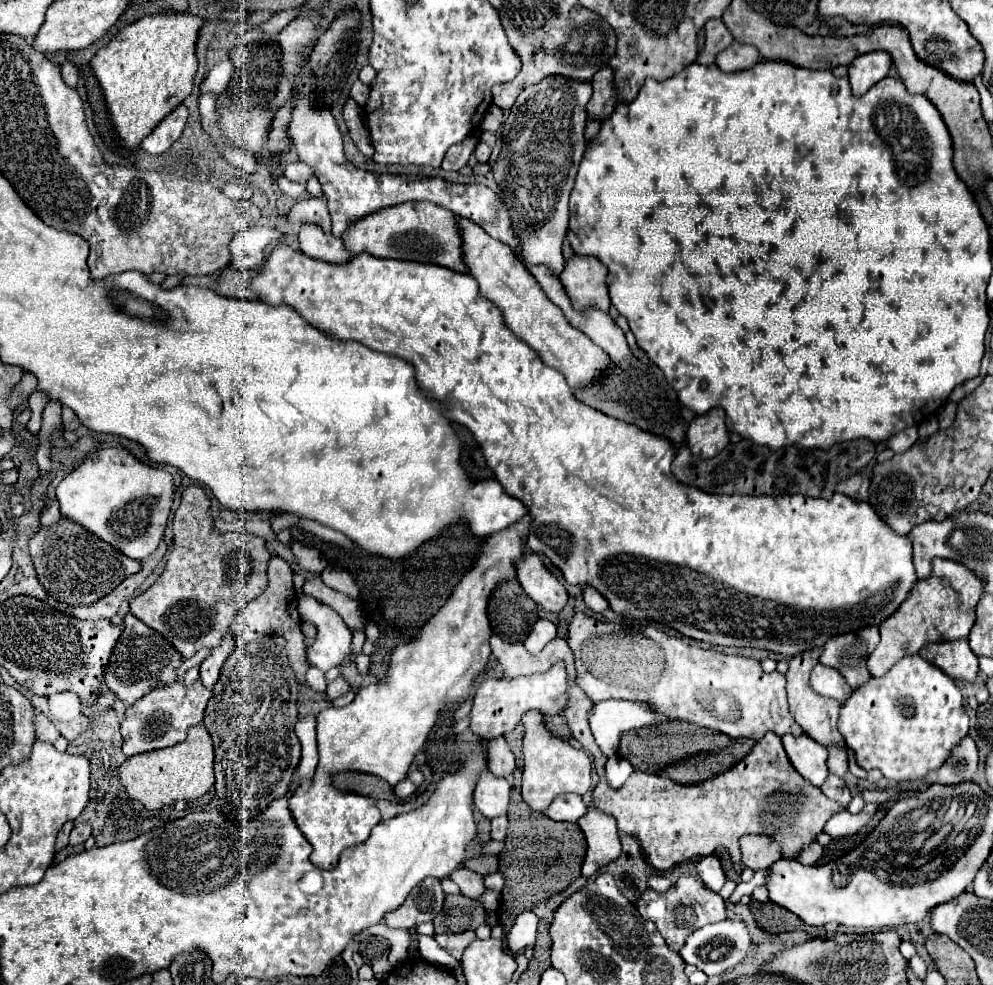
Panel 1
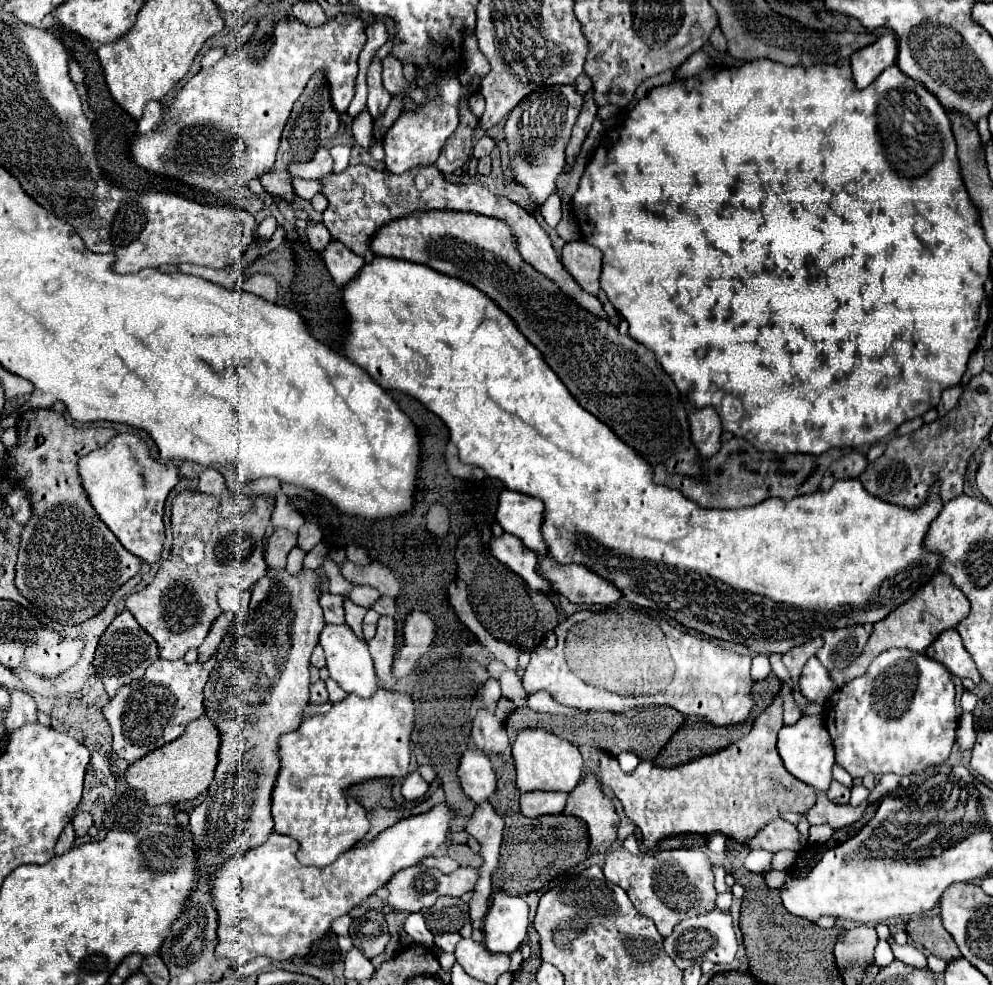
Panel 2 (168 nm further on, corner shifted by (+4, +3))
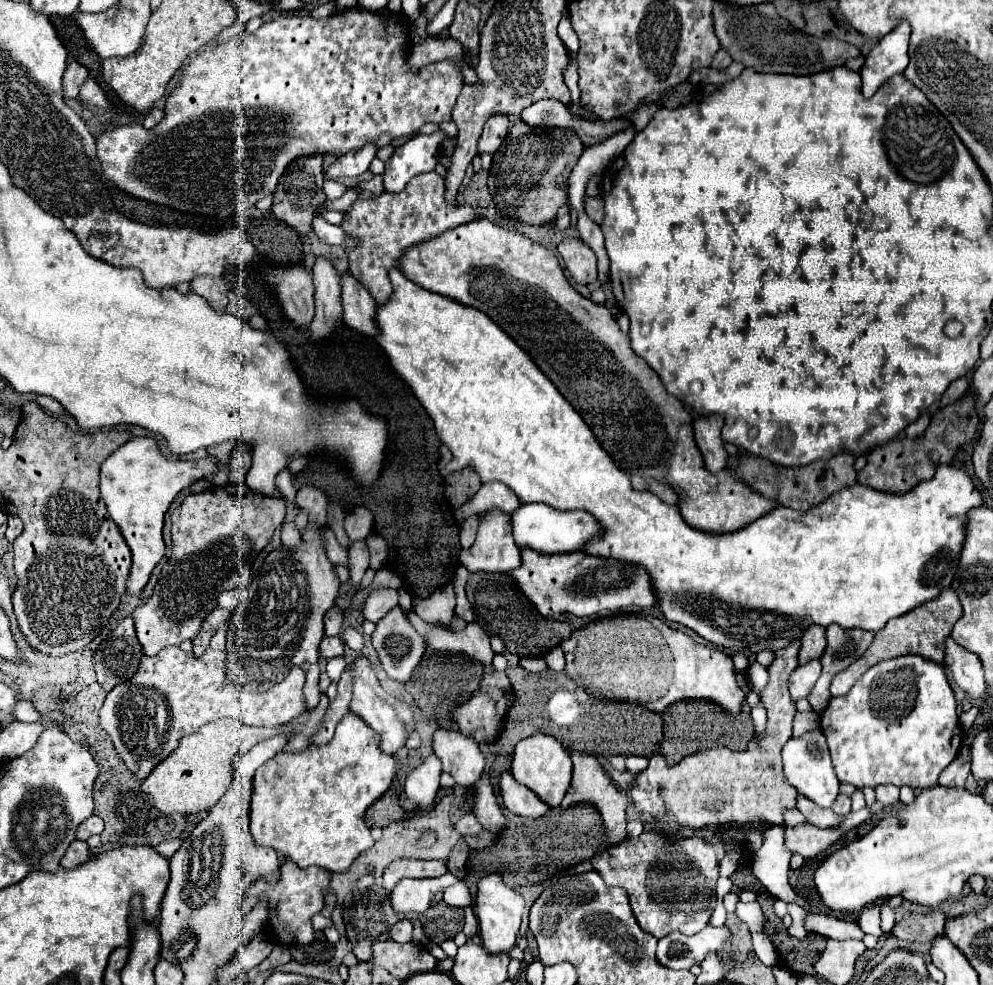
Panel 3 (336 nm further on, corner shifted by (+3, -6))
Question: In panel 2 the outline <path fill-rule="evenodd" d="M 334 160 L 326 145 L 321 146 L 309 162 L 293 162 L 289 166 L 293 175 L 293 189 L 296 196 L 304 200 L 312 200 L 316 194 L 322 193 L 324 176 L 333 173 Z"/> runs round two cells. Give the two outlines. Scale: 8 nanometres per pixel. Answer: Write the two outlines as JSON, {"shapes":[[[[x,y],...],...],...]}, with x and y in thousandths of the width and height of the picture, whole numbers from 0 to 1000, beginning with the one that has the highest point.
{"shapes":[[[[328,147],[323,148],[311,164],[295,164],[291,169],[292,176],[295,180],[305,182],[324,182],[326,179],[335,176],[336,162],[333,153]]],[[[295,180],[295,192],[298,199],[306,203],[314,203],[318,197],[324,196],[325,185],[323,182],[305,182]]]]}

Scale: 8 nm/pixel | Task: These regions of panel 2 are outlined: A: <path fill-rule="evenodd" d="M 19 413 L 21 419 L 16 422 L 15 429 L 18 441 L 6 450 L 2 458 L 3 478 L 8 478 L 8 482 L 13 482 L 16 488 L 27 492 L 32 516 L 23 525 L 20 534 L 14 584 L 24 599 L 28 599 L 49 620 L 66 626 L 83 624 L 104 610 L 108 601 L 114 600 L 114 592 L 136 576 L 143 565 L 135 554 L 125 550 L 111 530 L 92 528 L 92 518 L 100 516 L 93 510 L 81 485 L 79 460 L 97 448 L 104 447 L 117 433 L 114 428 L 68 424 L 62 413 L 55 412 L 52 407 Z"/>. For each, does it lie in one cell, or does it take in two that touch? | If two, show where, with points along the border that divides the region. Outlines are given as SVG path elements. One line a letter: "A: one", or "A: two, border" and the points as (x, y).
A: one

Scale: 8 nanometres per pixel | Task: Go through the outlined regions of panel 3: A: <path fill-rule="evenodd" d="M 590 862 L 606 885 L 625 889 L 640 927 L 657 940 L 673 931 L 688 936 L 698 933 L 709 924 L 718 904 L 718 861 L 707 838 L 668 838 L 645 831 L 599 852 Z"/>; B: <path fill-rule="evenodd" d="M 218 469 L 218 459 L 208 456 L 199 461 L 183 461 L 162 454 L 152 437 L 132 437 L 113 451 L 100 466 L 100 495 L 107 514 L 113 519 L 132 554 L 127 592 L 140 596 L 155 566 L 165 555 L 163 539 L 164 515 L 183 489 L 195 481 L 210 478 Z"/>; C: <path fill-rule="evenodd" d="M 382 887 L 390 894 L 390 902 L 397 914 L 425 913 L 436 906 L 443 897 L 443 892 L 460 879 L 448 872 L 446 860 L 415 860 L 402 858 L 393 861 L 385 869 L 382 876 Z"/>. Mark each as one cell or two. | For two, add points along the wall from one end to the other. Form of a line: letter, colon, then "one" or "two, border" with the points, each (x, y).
A: one
B: one
C: two, border (447, 872), (434, 877), (402, 878), (389, 893)

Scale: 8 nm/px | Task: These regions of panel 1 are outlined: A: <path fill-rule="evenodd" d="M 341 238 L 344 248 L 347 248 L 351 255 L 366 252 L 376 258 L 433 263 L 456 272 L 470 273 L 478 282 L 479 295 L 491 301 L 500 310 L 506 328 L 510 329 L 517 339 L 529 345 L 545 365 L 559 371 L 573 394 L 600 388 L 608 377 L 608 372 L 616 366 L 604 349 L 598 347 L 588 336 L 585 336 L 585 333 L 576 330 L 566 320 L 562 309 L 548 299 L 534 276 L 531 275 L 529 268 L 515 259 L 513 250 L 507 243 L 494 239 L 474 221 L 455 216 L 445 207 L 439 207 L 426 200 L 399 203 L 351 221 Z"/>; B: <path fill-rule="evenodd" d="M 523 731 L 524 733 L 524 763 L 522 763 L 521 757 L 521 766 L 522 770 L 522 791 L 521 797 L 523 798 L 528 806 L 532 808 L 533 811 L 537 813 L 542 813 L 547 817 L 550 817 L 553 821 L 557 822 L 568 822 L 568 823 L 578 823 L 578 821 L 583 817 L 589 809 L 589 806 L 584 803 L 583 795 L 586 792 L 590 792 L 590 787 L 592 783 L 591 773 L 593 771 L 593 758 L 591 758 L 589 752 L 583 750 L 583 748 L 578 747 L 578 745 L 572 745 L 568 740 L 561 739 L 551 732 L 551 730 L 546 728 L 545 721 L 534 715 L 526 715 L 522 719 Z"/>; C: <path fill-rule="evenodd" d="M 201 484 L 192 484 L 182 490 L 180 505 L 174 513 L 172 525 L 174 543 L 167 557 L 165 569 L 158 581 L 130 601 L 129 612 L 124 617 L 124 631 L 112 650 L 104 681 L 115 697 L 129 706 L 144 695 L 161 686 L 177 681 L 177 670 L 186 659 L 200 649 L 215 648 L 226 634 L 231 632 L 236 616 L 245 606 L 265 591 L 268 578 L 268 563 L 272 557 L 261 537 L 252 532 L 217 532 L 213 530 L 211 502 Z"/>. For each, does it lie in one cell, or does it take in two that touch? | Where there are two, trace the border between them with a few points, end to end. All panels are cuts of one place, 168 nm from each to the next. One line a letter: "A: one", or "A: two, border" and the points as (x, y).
A: two, border (455, 216), (454, 221), (460, 237), (461, 261), (467, 271)
B: two, border (582, 795), (576, 792), (562, 792), (551, 801), (543, 813)
C: two, border (129, 613), (157, 630), (185, 659)

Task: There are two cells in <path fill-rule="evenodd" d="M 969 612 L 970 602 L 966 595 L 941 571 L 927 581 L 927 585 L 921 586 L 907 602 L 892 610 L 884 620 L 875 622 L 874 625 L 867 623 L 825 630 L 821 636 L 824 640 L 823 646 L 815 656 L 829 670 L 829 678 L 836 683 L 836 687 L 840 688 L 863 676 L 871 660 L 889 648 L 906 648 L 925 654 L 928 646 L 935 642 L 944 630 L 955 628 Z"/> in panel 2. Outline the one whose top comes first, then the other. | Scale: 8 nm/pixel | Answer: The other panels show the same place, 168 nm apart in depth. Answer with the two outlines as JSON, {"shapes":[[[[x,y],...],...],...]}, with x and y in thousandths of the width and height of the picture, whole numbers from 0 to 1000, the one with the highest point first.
{"shapes":[[[[948,580],[934,590],[934,594],[927,595],[926,599],[923,599],[913,611],[898,619],[898,622],[894,623],[890,629],[881,631],[878,645],[868,664],[863,666],[853,678],[835,681],[835,688],[842,693],[843,698],[846,698],[853,692],[869,686],[877,670],[882,669],[886,663],[895,660],[895,658],[912,658],[919,660],[919,662],[932,664],[935,656],[942,652],[951,640],[962,638],[969,627],[975,625],[976,621],[977,611],[973,604],[958,591],[954,583],[950,583]]],[[[878,632],[831,640],[827,646],[829,656],[821,666],[835,681],[853,678],[868,664],[878,641]]]]}

